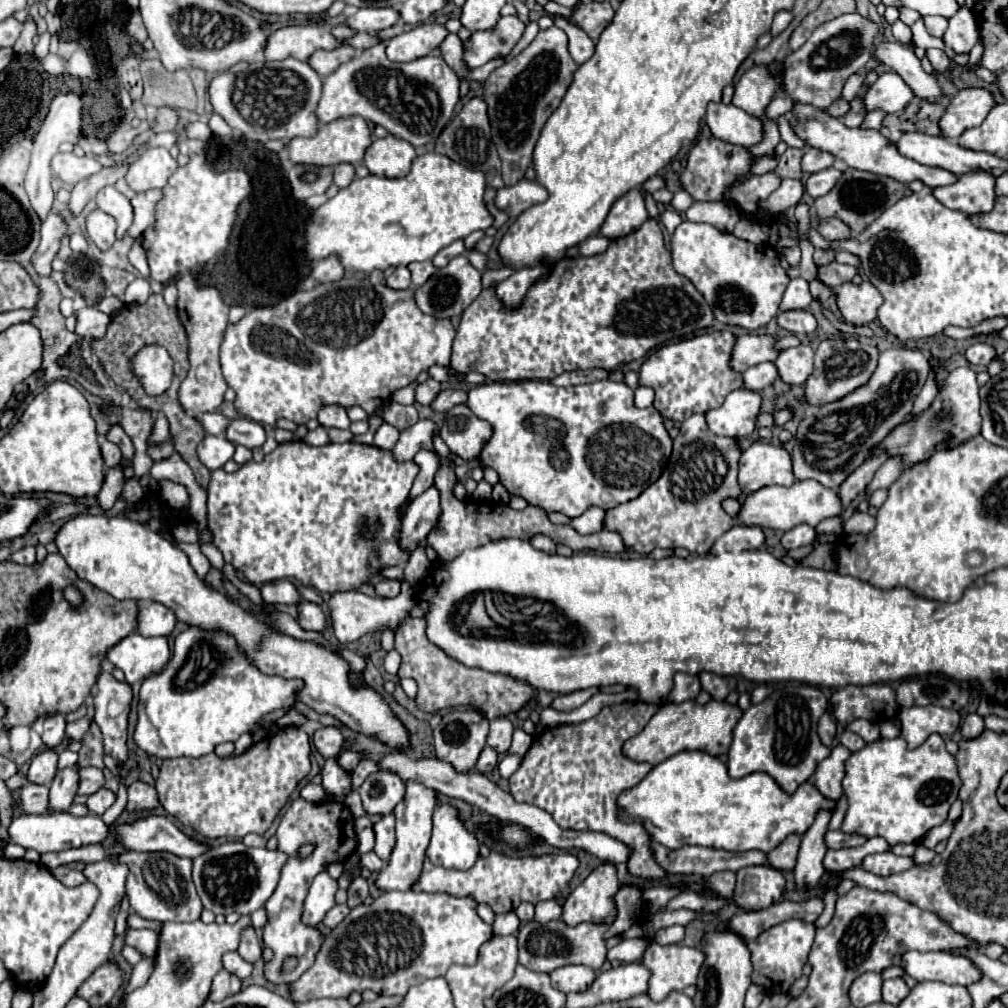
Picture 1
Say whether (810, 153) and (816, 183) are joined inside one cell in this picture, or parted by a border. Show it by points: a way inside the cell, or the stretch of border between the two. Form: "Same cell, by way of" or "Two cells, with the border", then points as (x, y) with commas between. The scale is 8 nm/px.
Two cells, with the border (809, 175), (814, 174), (815, 172), (820, 172), (821, 170), (826, 170), (827, 168), (836, 165)

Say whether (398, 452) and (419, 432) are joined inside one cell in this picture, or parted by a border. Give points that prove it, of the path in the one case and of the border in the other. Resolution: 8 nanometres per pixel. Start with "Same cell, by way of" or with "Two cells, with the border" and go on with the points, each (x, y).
Same cell, by way of (406, 453)

